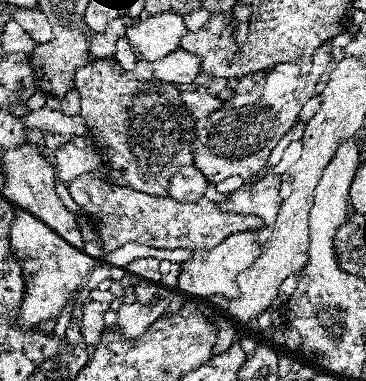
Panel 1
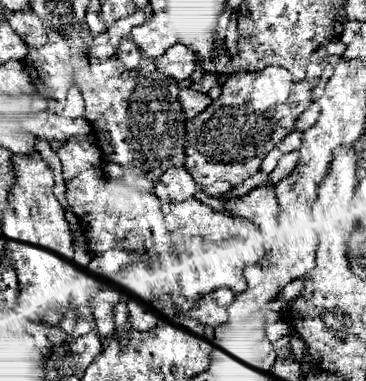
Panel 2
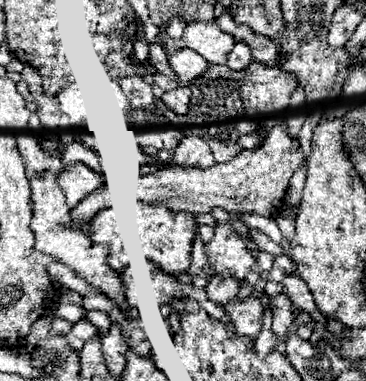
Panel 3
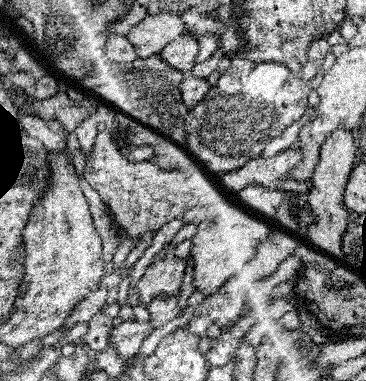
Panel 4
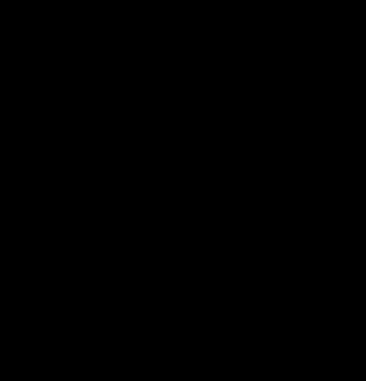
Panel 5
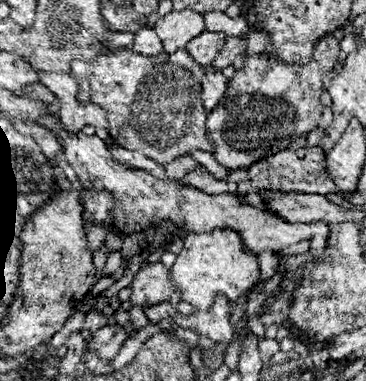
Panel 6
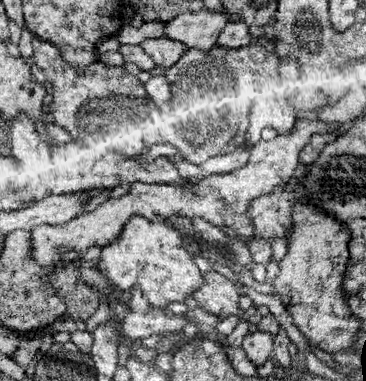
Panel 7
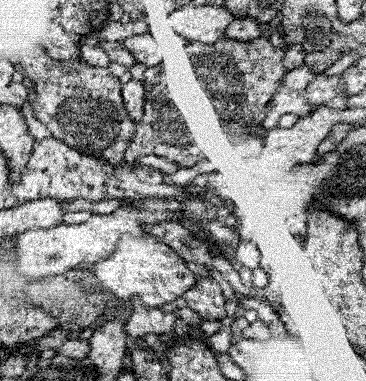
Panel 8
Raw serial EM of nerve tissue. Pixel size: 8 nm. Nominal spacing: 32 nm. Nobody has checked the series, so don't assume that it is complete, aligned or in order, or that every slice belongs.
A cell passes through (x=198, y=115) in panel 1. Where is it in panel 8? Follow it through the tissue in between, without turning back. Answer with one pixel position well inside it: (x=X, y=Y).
(x=133, y=96)

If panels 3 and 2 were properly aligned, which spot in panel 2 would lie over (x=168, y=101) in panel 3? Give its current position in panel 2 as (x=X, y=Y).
(x=205, y=102)

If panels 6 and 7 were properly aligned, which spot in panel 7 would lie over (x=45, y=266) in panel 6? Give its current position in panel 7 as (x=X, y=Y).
(x=322, y=264)

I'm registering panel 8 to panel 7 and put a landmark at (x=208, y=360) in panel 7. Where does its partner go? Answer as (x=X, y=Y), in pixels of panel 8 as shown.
(x=196, y=358)

